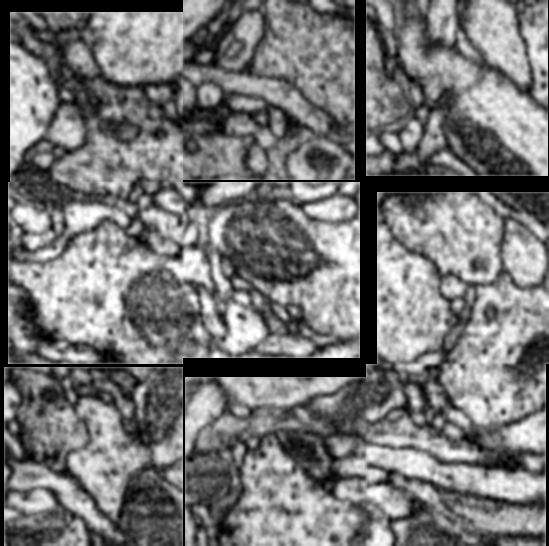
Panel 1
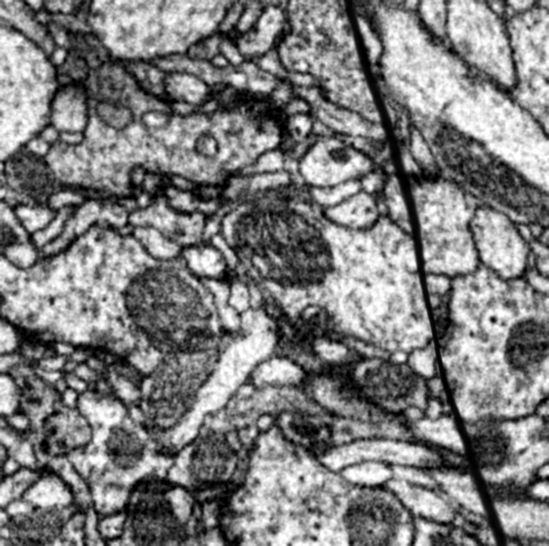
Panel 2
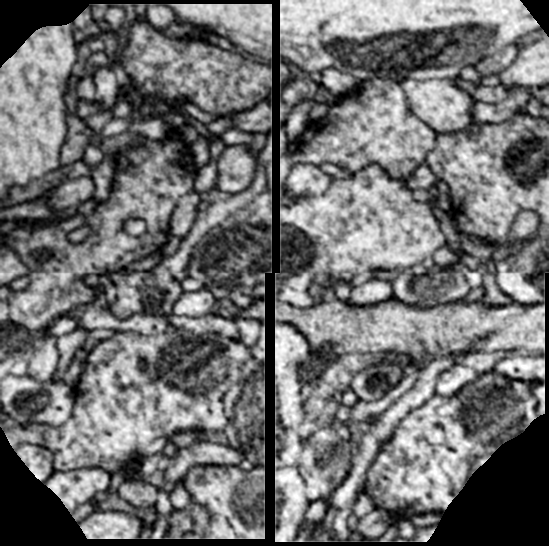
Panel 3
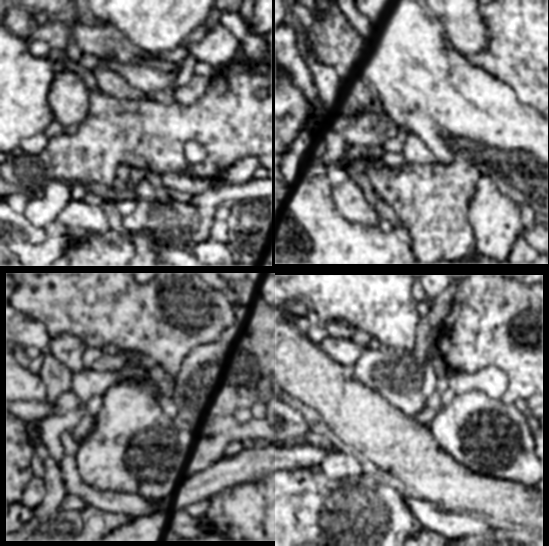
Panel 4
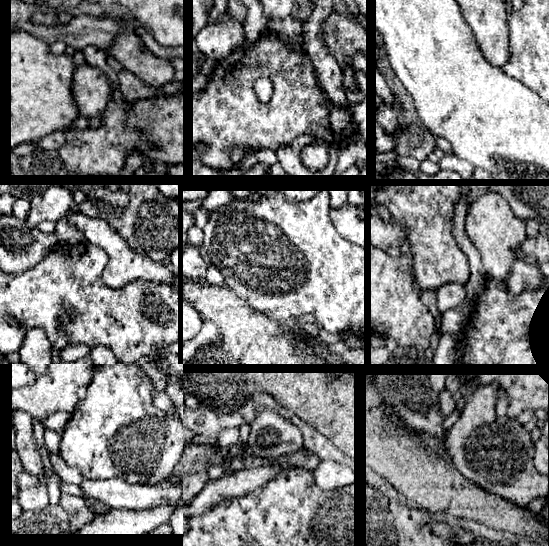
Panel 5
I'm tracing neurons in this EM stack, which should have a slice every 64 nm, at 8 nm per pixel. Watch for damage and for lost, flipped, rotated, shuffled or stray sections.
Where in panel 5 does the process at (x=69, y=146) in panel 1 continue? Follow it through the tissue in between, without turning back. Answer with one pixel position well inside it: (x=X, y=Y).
(x=91, y=87)

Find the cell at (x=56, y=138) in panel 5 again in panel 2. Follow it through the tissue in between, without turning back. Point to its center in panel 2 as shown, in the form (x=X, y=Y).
(x=38, y=147)

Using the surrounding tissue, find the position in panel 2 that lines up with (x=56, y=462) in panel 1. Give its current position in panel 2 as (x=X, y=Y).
(x=57, y=458)

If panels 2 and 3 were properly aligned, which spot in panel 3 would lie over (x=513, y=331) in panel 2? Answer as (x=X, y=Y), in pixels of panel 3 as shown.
(x=506, y=167)

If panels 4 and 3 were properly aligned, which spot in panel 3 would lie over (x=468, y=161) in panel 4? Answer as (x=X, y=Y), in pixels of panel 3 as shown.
(x=376, y=74)

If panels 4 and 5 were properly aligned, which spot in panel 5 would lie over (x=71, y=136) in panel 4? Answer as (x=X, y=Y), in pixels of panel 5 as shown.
(x=86, y=132)

